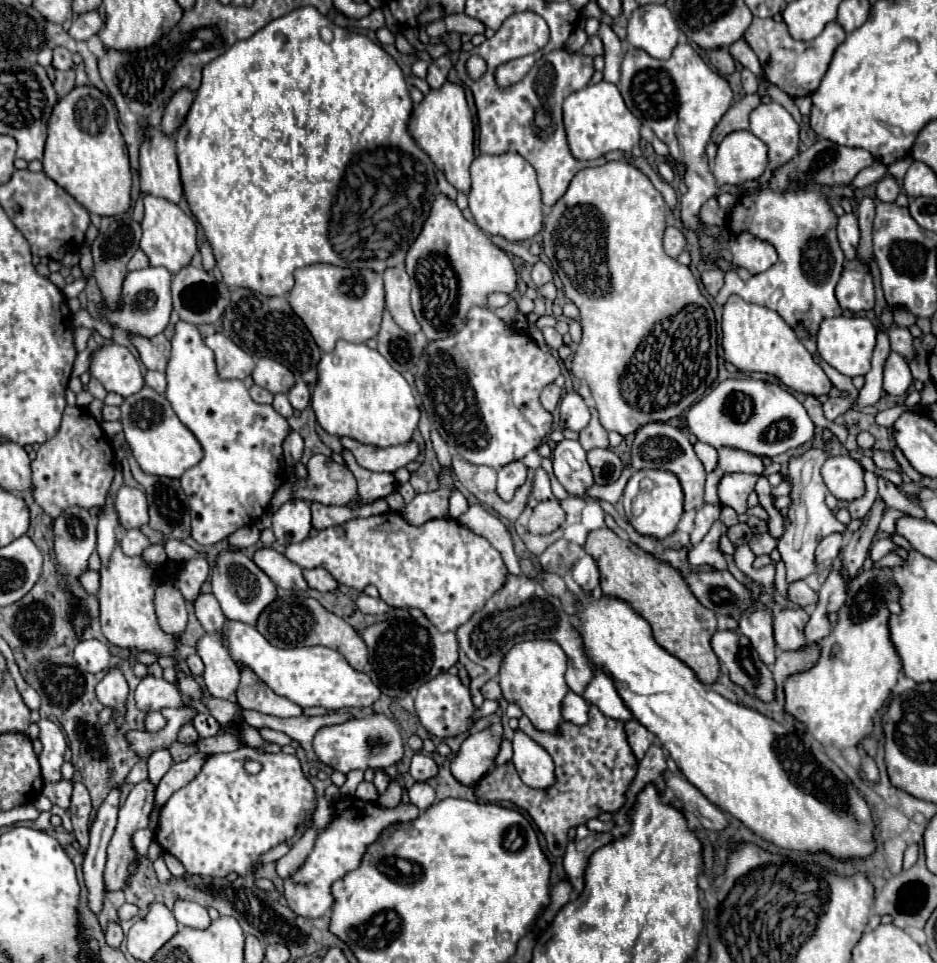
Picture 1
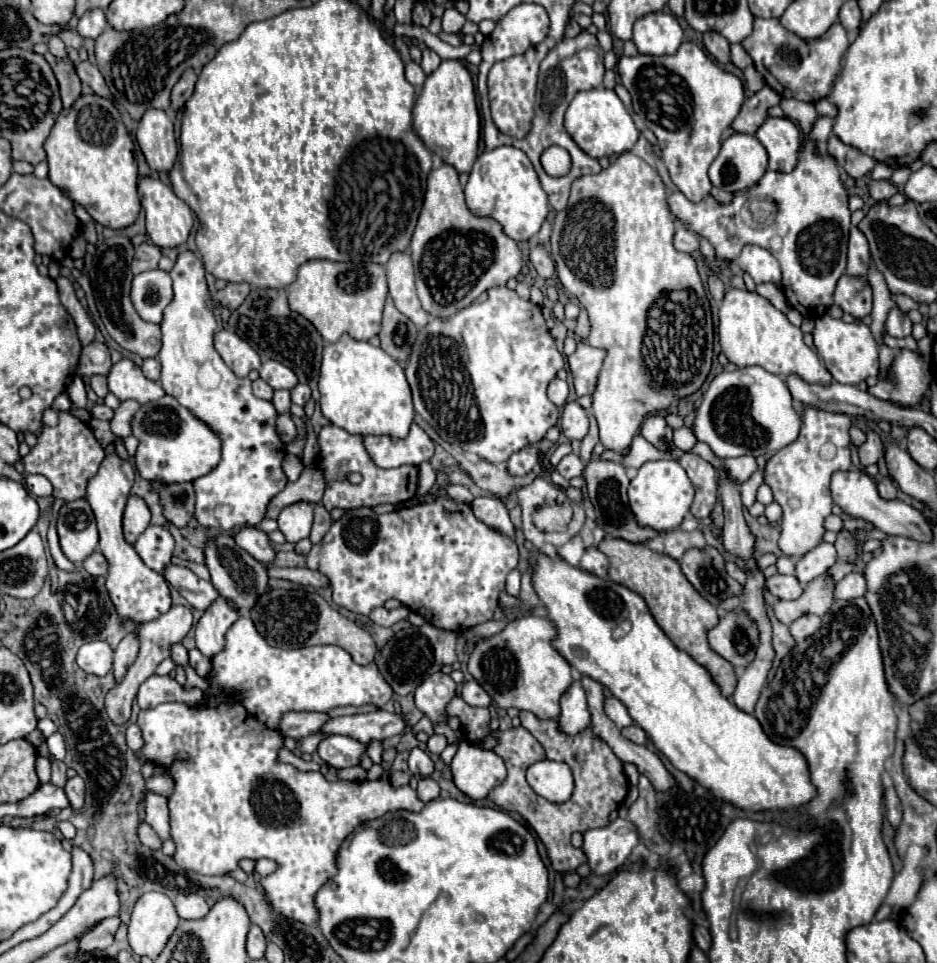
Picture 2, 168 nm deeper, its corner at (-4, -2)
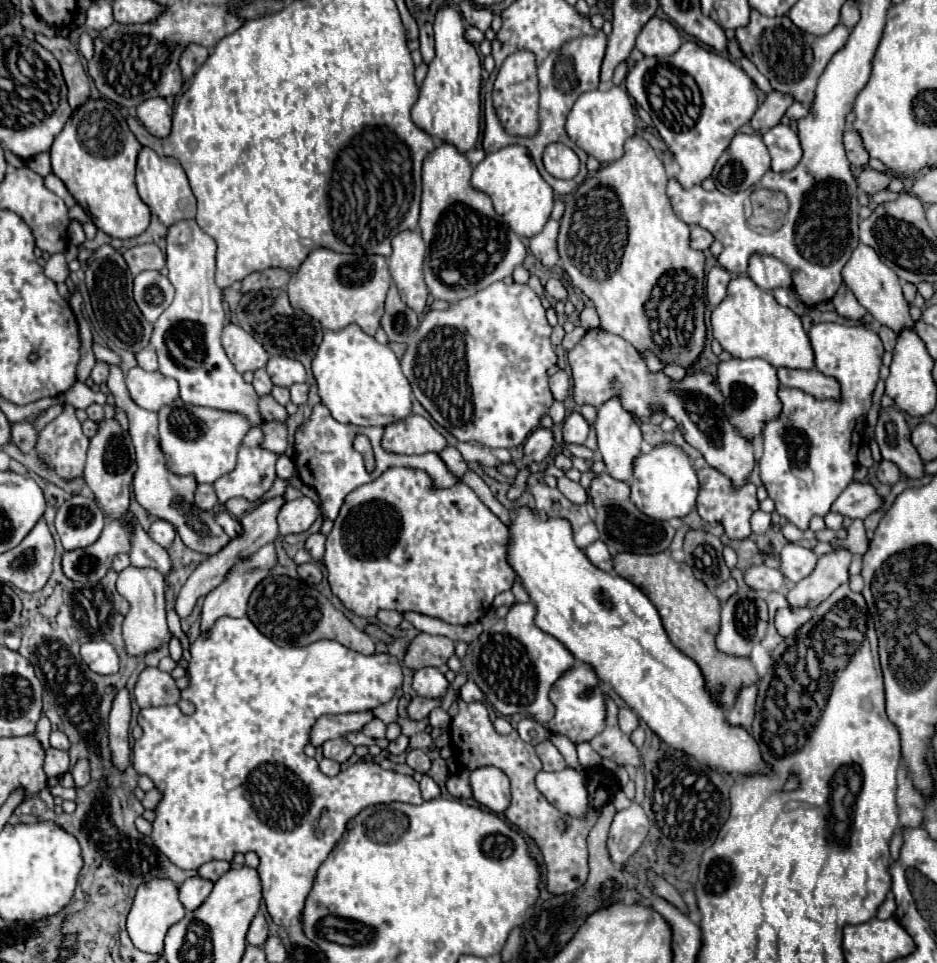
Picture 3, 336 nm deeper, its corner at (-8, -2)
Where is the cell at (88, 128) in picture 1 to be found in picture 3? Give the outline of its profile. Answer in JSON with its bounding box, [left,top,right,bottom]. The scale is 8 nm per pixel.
[51,98,151,238]

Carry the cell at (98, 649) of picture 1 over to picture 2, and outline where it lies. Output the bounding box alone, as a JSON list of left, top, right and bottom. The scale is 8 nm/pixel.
[77,640,113,676]

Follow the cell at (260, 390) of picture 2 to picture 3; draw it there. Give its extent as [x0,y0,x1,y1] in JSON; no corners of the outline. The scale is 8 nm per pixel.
[253,370,273,396]

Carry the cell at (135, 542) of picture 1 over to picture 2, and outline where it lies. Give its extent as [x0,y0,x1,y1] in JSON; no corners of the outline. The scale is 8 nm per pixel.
[133,526,175,574]

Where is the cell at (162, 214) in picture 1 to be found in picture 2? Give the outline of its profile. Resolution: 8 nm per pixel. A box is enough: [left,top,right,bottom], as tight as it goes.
[137,176,193,248]

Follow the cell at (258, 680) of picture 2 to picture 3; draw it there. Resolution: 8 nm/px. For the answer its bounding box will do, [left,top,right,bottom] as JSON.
[133,618,423,926]

